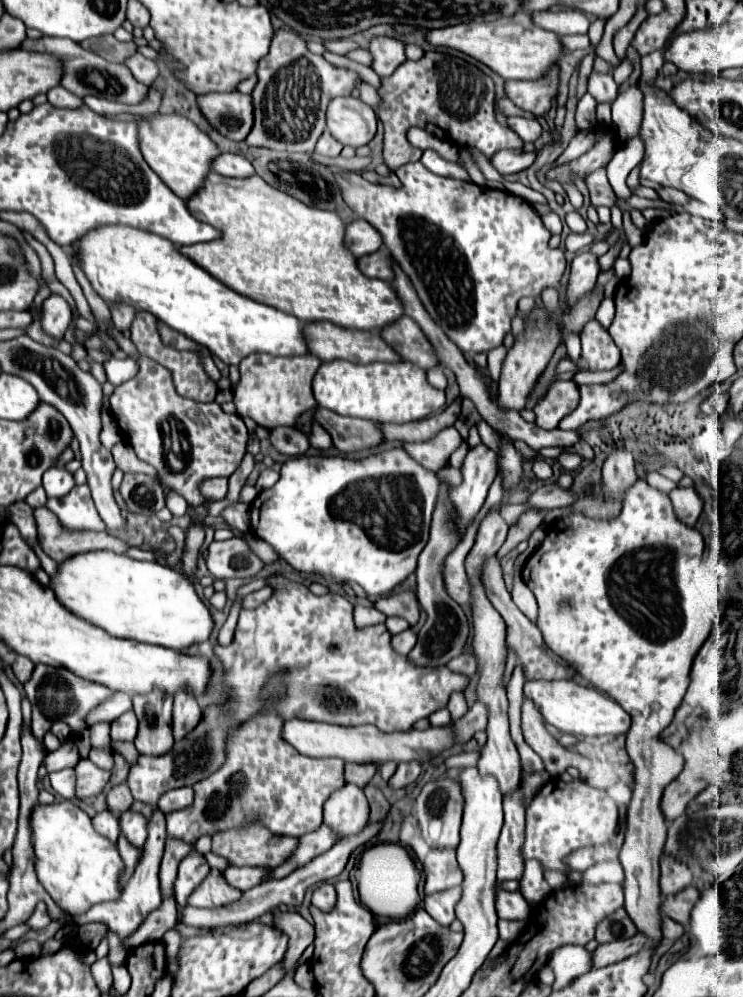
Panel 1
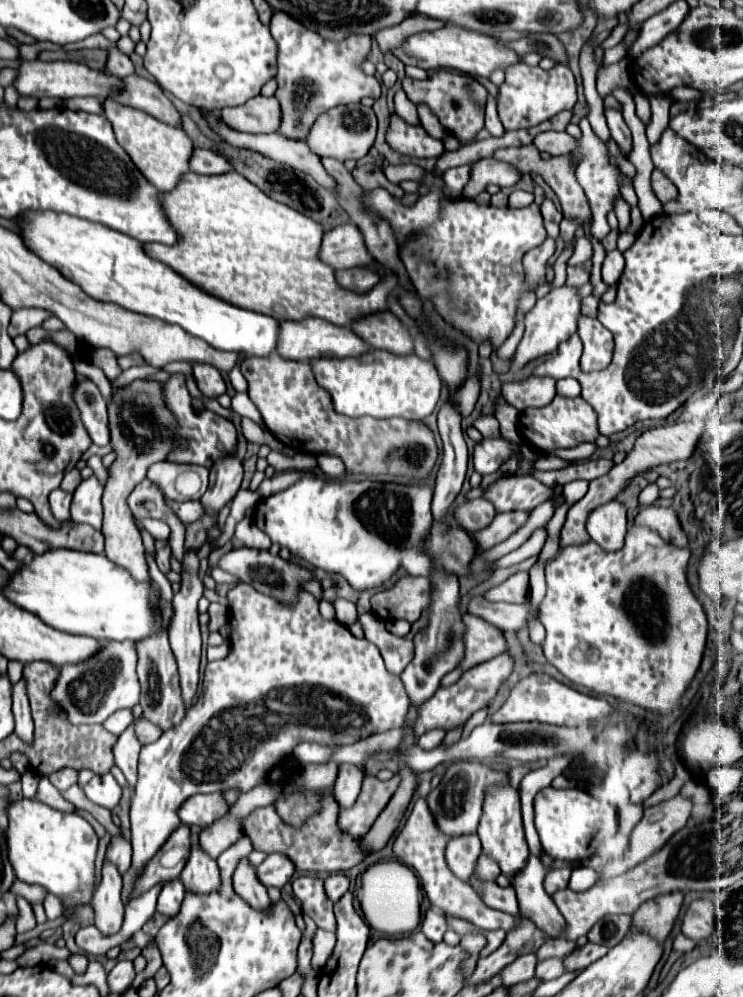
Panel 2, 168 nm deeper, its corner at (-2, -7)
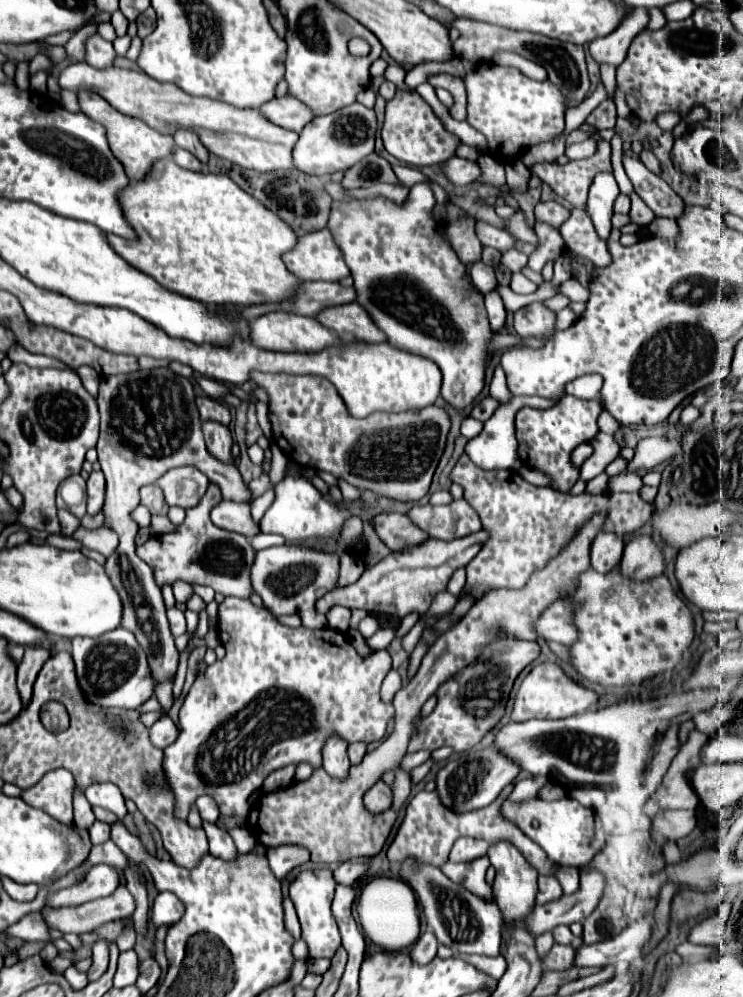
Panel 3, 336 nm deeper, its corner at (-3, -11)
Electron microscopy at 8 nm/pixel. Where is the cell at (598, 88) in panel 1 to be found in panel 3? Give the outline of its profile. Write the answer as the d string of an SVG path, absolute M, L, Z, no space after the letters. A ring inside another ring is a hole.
M624 157L624 169L634 185L634 191L644 199L644 203L654 211L656 217L678 219L684 215L686 205L682 197L676 195L666 181L646 169L644 163L632 157Z

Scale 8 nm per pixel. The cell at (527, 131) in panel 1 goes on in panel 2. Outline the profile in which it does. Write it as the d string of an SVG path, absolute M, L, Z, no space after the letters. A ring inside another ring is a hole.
M545 131L545 133L539 133L535 139L533 139L533 145L543 151L543 153L549 153L549 155L565 155L565 153L571 153L573 147L575 147L575 139L567 133L559 133L559 131Z

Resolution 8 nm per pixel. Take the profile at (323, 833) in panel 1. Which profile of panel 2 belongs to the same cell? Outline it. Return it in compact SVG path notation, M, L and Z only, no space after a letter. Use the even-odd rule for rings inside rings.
M365 775L357 805L353 805L353 809L339 811L339 819L337 819L339 831L351 837L363 837L371 829L379 813L387 807L399 783L401 783L399 775L395 775L391 781L379 781L377 777Z

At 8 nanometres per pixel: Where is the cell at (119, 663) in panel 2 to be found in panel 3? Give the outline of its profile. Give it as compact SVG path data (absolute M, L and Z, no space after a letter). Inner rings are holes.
M122 625L100 637L74 637L72 657L76 663L76 675L88 701L104 707L138 709L154 693L154 679L148 667L146 653L136 637Z

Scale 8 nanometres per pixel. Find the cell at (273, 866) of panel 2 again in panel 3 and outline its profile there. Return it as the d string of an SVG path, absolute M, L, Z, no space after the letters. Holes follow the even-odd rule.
M284 845L280 849L268 849L270 869L278 879L286 877L294 867L306 863L308 859L310 859L308 849L304 849L300 845Z

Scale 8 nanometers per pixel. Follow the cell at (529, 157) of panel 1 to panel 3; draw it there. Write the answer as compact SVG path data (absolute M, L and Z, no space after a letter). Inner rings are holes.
M452 157L448 161L442 163L442 173L446 175L446 179L456 185L456 187L466 187L470 183L474 183L480 175L480 167L474 161L466 161L460 157Z

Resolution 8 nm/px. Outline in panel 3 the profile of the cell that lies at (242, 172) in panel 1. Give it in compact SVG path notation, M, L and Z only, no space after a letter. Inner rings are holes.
M180 147L174 149L172 159L174 159L174 163L178 163L180 167L190 169L190 171L202 171L204 169L204 165L200 165L200 161L196 161L196 157L192 157L192 153L188 153L188 151L180 149Z

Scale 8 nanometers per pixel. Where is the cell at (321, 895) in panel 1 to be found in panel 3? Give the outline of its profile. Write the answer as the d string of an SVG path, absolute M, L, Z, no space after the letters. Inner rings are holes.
M344 861L334 869L334 879L336 883L344 883L344 885L354 885L354 881L358 881L368 869L368 863L362 861Z

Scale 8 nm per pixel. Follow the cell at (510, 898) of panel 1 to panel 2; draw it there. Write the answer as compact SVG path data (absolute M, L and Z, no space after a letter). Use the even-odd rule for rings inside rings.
M495 881L491 885L487 885L487 893L483 893L483 903L489 905L491 909L505 911L511 915L519 913L519 905L517 905L517 897L515 897L513 887L501 889Z

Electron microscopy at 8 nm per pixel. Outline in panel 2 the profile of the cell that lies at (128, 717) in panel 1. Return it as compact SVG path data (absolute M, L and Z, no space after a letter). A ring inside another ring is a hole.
M143 719L135 721L135 735L137 735L141 745L153 743L153 741L157 741L161 737L159 729L155 729L155 725L147 725L147 721L143 721Z

